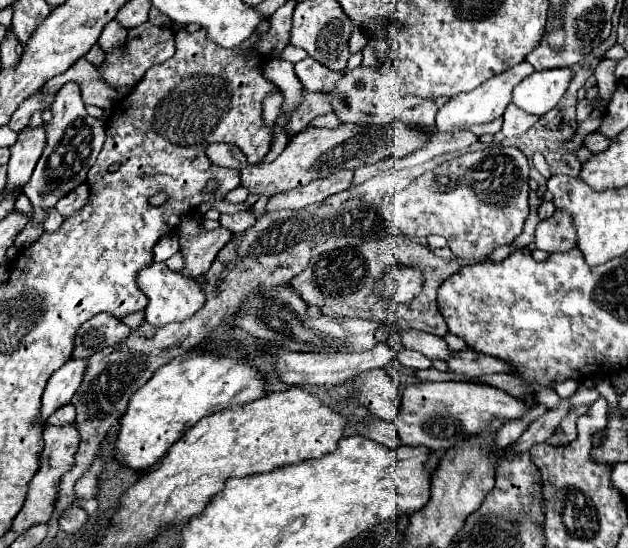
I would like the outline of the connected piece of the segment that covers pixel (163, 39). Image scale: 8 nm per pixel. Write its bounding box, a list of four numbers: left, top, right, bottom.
[97,23,175,89]

